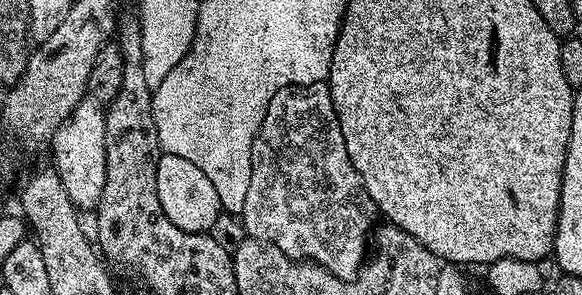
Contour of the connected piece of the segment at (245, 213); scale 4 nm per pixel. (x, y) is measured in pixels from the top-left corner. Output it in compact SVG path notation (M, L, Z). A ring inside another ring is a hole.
M327 82L278 89L278 93L274 93L274 97L268 103L266 117L262 117L262 125L254 137L254 145L250 153L250 185L246 188L246 201L239 214L239 218L244 219L243 234L247 238L257 239L260 243L268 243L272 247L282 249L282 253L286 253L292 259L317 263L319 267L325 267L330 273L334 273L334 277L355 279L357 271L365 262L366 252L370 247L370 236L374 231L372 218L377 218L377 215L374 201L368 196L362 185L362 177L358 177L358 169L354 169L354 165L350 161L350 153L346 153L346 141L342 141L342 129L338 125L338 117L334 113L334 105Z

